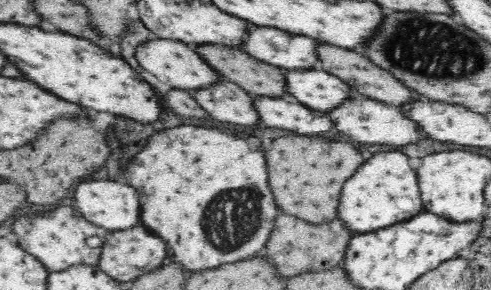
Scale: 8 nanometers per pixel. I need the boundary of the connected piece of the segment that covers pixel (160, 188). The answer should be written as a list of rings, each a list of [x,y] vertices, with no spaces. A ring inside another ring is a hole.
[[[196,126],[170,128],[148,138],[144,150],[126,166],[124,176],[142,198],[142,222],[166,242],[172,260],[188,270],[208,270],[218,268],[220,264],[252,258],[264,248],[272,232],[278,210],[266,184],[264,150],[254,136],[238,138]],[[146,196],[150,196],[150,202],[144,202]]]

